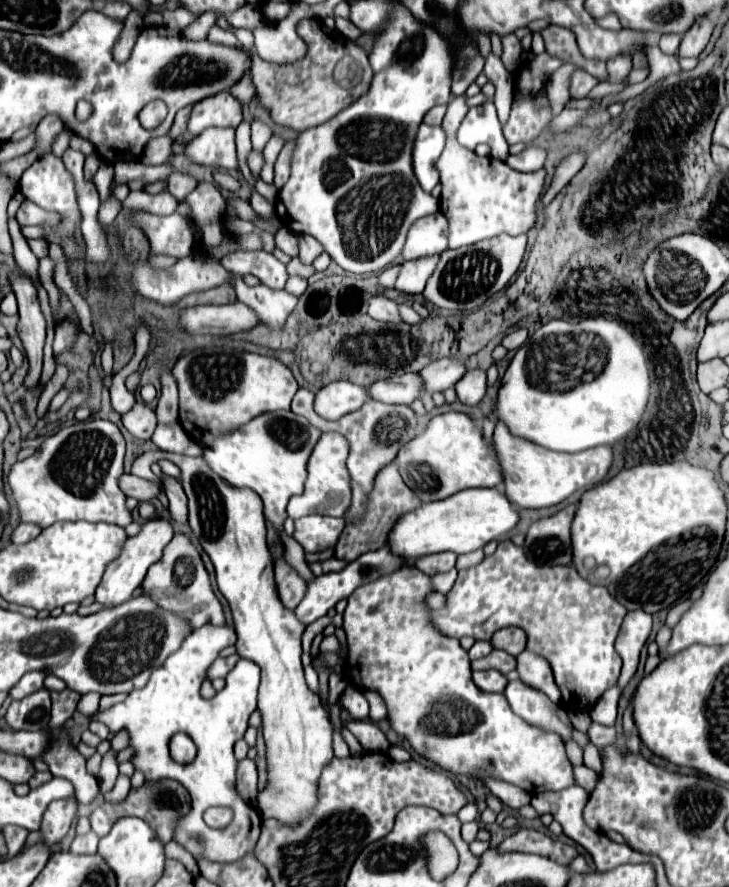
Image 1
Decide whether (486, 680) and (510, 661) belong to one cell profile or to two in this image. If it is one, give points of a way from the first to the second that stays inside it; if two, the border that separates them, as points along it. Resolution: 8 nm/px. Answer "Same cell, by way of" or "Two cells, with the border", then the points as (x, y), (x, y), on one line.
Two cells, with the border (473, 671), (494, 669), (499, 670), (502, 674), (506, 675)

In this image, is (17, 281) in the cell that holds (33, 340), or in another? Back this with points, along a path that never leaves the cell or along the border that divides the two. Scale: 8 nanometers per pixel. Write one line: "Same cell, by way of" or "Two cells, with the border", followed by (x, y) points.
Same cell, by way of (24, 311)

